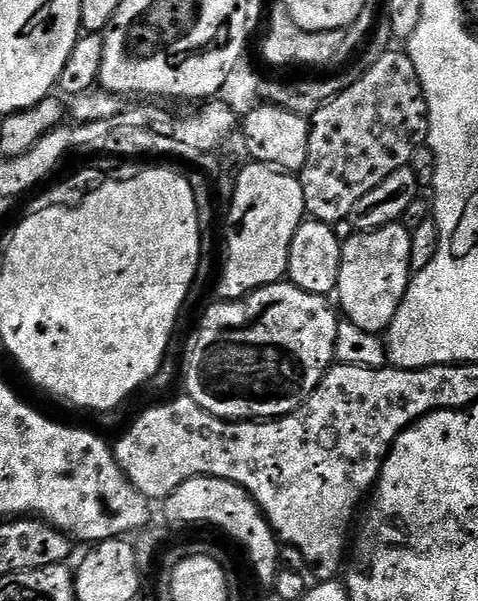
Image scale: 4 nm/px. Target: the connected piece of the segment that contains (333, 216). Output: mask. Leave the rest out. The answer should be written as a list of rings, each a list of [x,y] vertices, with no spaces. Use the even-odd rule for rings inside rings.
[[[388,50],[380,60],[366,69],[368,72],[364,76],[360,75],[340,96],[334,96],[328,104],[321,106],[321,110],[317,110],[315,116],[310,117],[309,127],[311,133],[309,134],[309,150],[307,151],[305,166],[301,173],[301,183],[303,193],[305,194],[307,216],[312,220],[320,220],[323,224],[339,226],[342,220],[346,221],[350,217],[351,211],[357,206],[357,202],[361,202],[361,198],[365,198],[365,194],[369,194],[369,190],[377,190],[377,186],[381,186],[381,182],[385,182],[385,178],[389,178],[389,174],[408,167],[412,163],[411,159],[414,156],[413,167],[420,181],[431,182],[435,179],[435,156],[431,153],[430,148],[424,146],[427,142],[427,131],[429,130],[429,110],[427,109],[425,90],[421,86],[421,78],[417,78],[417,66],[413,66],[411,57],[407,55],[406,51],[395,51]]]

